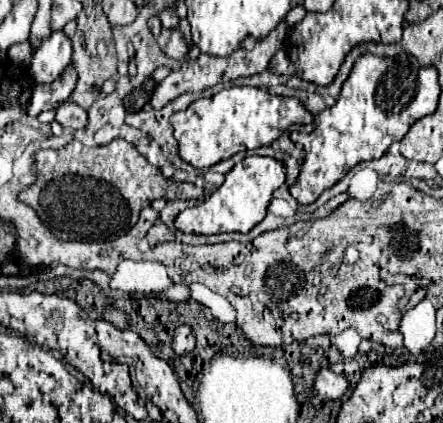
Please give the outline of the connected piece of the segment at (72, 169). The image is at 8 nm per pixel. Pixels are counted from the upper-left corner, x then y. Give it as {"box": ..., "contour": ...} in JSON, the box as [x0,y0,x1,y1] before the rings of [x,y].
{"box":[18,139,202,241],"contour":[[[72,139],[62,149],[44,149],[36,153],[38,179],[26,187],[18,199],[42,217],[58,239],[66,241],[112,241],[126,235],[138,221],[138,215],[154,199],[200,199],[202,187],[194,183],[176,183],[166,179],[158,167],[150,165],[138,149],[116,139],[110,145],[86,147]]]}

